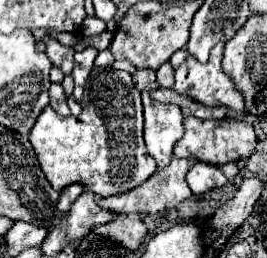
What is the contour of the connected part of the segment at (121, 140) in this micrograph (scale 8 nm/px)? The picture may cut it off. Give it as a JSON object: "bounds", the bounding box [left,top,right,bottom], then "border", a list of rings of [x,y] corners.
{"bounds":[30,67,156,197],"border":[[[94,67],[88,83],[84,87],[82,95],[82,113],[78,117],[62,117],[58,115],[50,105],[44,107],[44,111],[38,115],[32,131],[30,131],[30,143],[36,151],[38,163],[50,181],[50,185],[56,191],[62,191],[70,183],[82,183],[90,187],[100,197],[120,195],[142,181],[146,181],[156,171],[156,161],[148,155],[142,129],[144,129],[144,117],[142,117],[142,101],[140,91],[132,83],[132,75],[126,71],[114,71],[112,67]]]}

